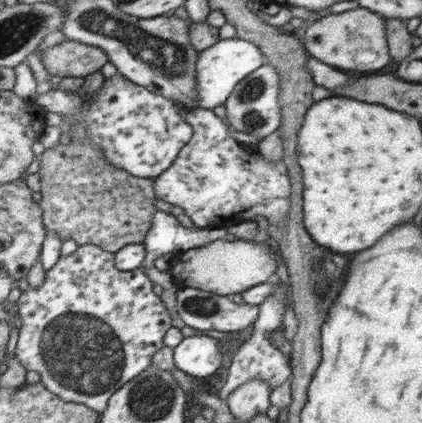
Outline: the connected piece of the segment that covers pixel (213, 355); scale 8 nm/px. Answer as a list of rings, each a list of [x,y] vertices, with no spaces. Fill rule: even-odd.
[[[207,335],[183,337],[172,352],[173,365],[193,379],[214,374],[222,360],[220,345]]]

